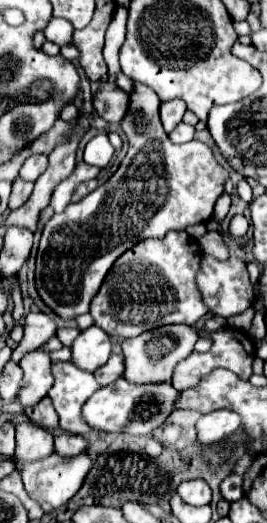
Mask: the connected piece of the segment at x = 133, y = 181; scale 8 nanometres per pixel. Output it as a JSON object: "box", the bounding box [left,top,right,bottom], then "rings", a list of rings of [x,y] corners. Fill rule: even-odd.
{"box":[35,84,229,320],"rings":[[[135,84],[129,112],[121,126],[129,142],[129,152],[123,158],[119,170],[81,202],[69,204],[61,214],[55,214],[43,228],[41,244],[37,250],[35,286],[41,300],[63,320],[71,320],[89,312],[91,298],[99,290],[113,262],[125,250],[147,238],[163,238],[169,230],[185,230],[187,226],[209,222],[215,200],[223,194],[223,180],[229,176],[229,172],[217,164],[207,144],[171,144],[159,120],[159,100],[155,92],[143,84]]]}

